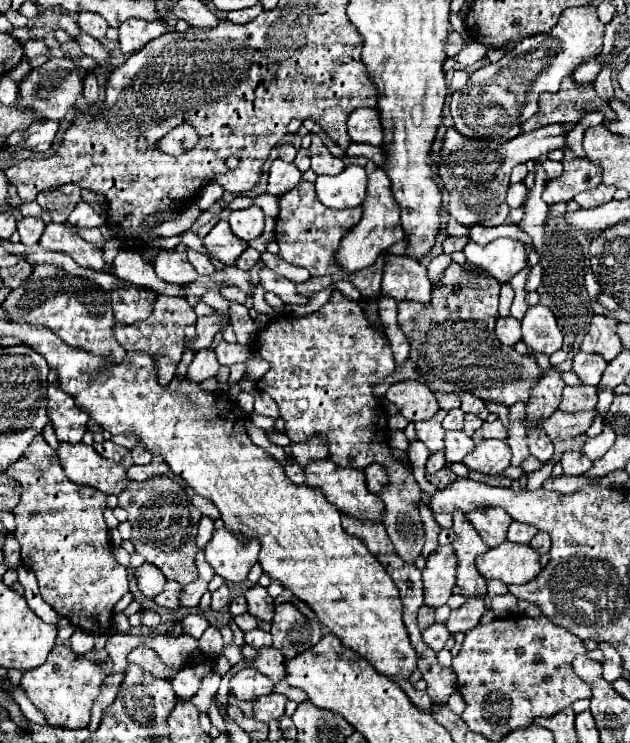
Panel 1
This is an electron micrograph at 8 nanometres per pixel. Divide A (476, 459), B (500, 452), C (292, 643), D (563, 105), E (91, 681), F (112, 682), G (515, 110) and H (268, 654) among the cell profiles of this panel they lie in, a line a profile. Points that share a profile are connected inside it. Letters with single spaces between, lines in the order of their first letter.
A B
C
D
E
F
G
H

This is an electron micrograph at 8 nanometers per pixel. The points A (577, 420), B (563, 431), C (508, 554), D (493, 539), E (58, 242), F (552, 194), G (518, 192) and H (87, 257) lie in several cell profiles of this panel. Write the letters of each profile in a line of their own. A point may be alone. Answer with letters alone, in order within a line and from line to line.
A B
C
D
E H
F
G

